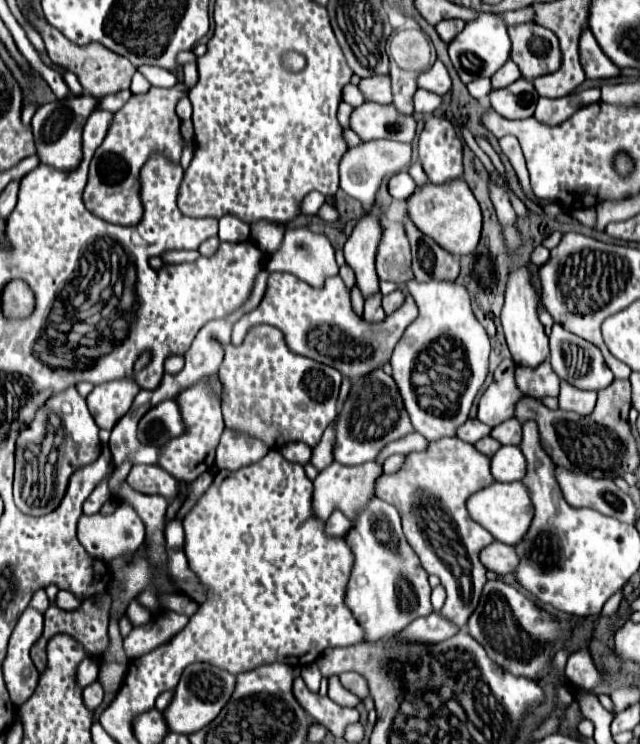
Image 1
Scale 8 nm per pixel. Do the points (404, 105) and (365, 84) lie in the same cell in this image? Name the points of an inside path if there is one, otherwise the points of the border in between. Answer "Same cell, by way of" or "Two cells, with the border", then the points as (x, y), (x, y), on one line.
Two cells, with the border (389, 74), (391, 79), (391, 92), (393, 92), (393, 102), (391, 102), (391, 104)

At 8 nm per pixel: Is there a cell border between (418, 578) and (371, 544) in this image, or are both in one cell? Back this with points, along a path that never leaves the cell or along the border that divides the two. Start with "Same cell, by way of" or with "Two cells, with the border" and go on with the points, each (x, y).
Same cell, by way of (394, 561)

